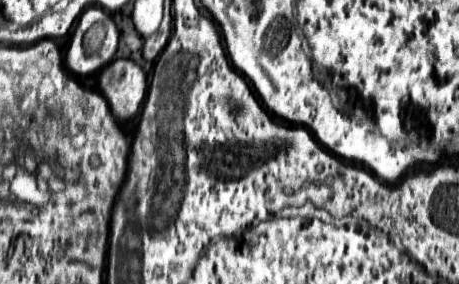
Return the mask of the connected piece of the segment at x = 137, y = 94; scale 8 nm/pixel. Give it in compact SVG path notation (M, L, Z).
M113 59L99 73L99 89L115 119L129 121L145 99L147 75L131 59Z

